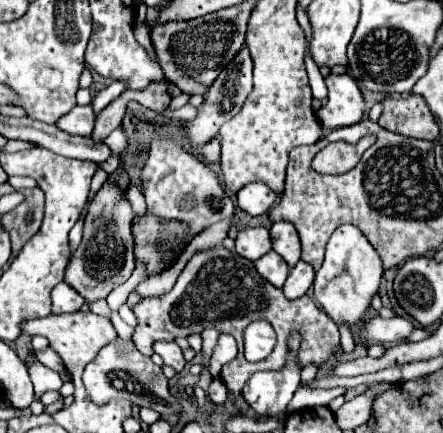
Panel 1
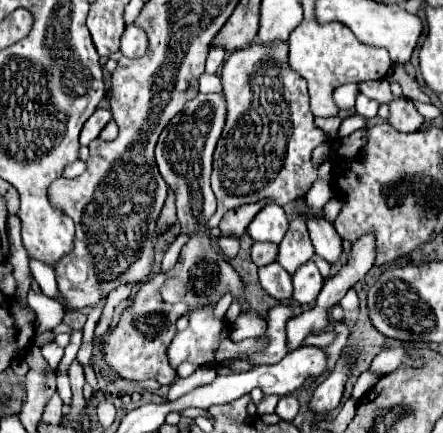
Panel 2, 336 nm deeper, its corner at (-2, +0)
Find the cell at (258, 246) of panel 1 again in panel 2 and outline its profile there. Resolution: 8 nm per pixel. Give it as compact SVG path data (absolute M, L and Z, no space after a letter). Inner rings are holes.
M254 242L250 248L250 258L256 266L266 266L278 256L278 244L274 242Z

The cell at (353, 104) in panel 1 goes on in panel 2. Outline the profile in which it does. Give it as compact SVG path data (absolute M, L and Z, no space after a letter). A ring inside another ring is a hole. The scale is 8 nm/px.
M358 94L356 96L356 114L360 114L360 116L364 116L364 118L374 118L376 114L378 114L378 102L376 100L370 100L370 98L366 98L364 94Z

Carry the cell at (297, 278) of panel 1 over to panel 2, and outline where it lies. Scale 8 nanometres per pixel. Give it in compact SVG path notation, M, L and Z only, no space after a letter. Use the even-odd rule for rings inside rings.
M308 260L304 266L300 266L296 270L296 274L292 276L292 280L294 280L294 296L292 298L298 300L300 304L314 302L324 284L324 280L312 260Z

